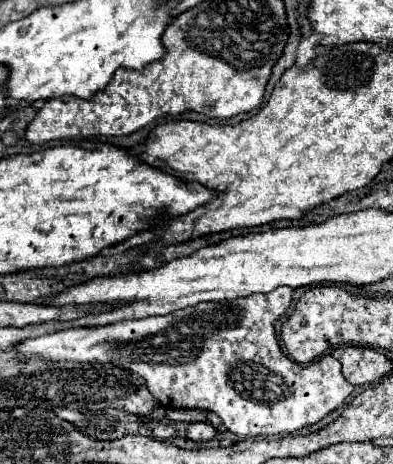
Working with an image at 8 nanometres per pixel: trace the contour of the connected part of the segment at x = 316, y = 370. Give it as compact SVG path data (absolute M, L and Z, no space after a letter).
M278 287L272 293L254 293L242 299L198 303L162 317L122 319L98 327L72 327L36 339L26 339L16 347L16 351L22 357L40 355L52 361L98 361L124 367L146 379L148 389L162 407L214 411L222 419L224 427L242 439L262 439L294 433L302 427L318 423L330 411L342 407L354 385L342 377L340 363L332 355L320 355L318 359L302 365L284 353L280 337L276 335L276 323L288 313L292 305L292 293L292 287Z

